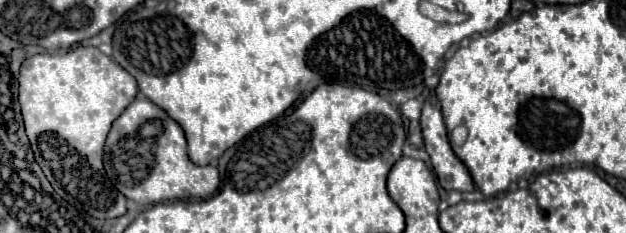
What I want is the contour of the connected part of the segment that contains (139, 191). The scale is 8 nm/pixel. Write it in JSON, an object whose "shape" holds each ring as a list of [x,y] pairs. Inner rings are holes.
{"shape":[[[147,98],[133,100],[113,122],[105,144],[105,172],[129,200],[155,204],[181,198],[209,198],[219,188],[217,166],[197,166],[187,156],[183,128]]]}

